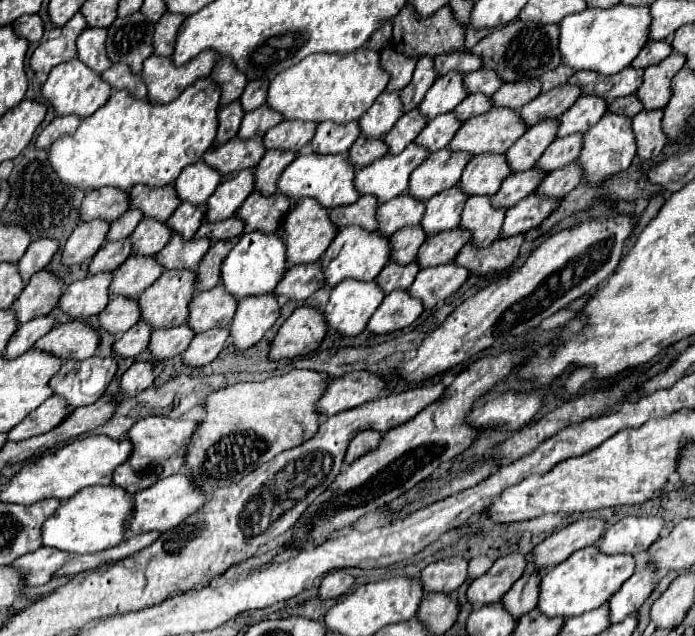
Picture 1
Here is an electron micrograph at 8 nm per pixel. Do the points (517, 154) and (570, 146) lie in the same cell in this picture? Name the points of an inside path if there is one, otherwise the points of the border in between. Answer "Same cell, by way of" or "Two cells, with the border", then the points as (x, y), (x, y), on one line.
Two cells, with the border (533, 168), (547, 149), (547, 146), (550, 146), (551, 142), (554, 142), (556, 139)

